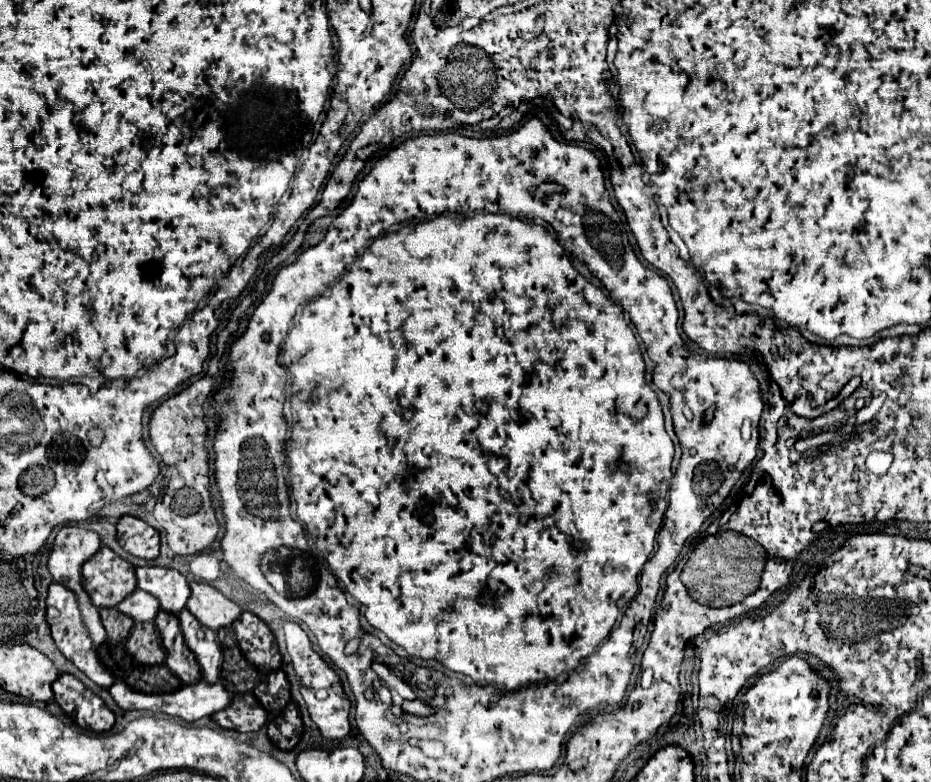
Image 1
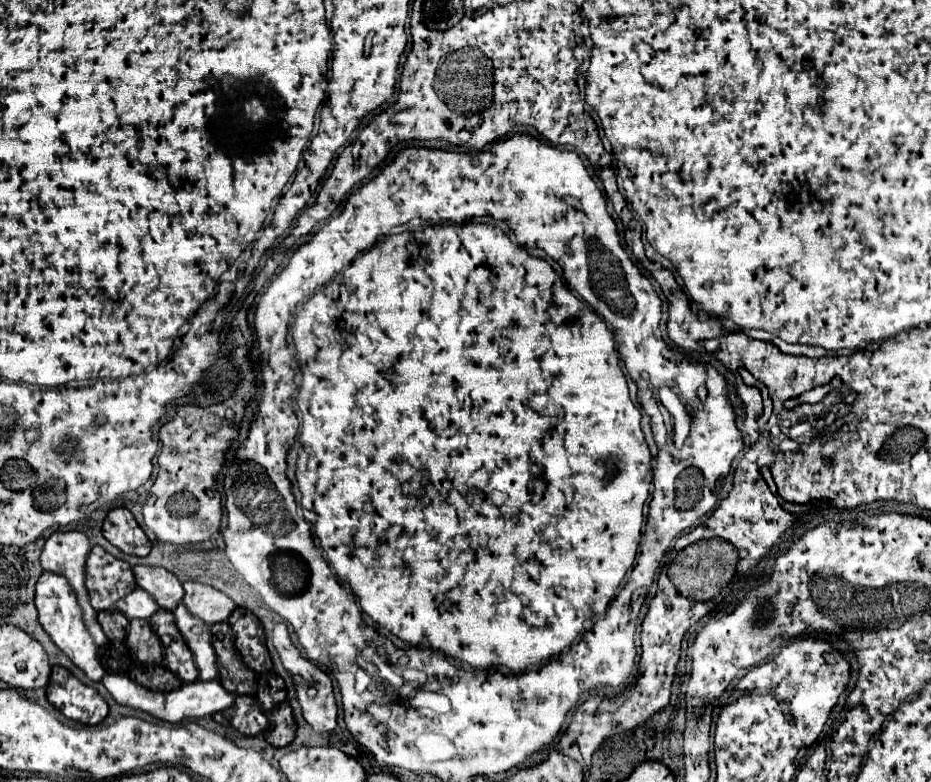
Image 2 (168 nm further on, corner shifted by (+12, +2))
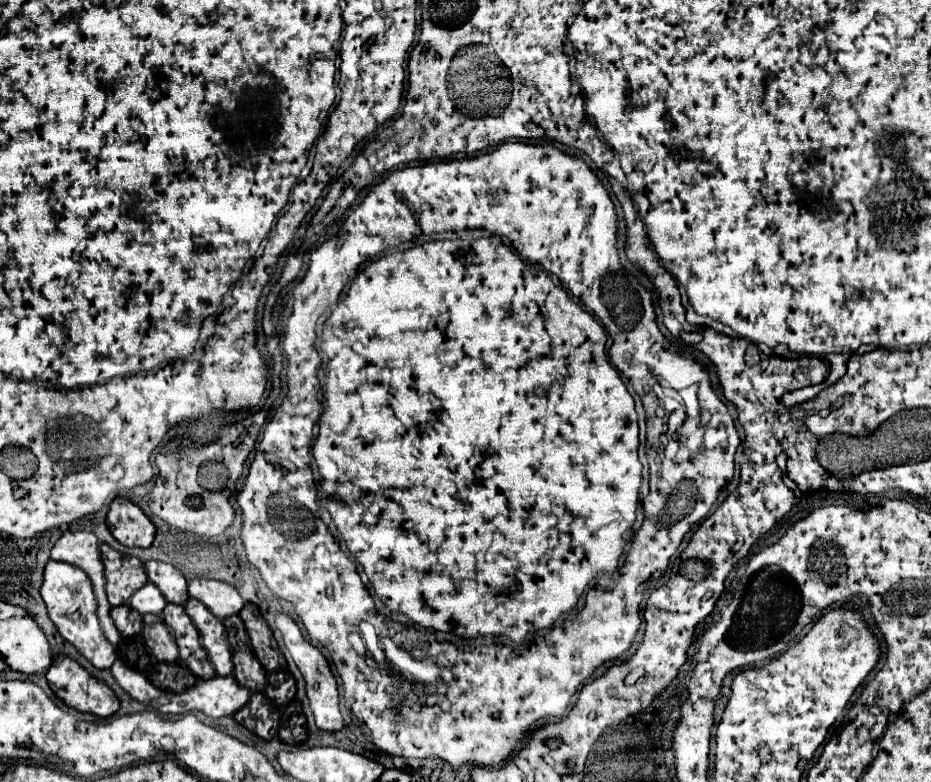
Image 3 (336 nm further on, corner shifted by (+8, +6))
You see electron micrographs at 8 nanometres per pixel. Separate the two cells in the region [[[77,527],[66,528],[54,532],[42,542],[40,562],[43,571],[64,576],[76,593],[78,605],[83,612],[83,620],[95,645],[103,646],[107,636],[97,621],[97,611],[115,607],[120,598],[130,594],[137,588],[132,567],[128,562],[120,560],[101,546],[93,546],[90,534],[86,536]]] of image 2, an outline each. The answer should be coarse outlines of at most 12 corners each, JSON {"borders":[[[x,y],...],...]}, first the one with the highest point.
{"borders":[[[77,527],[42,542],[43,571],[64,576],[76,593],[95,645],[107,636],[85,586],[93,543]],[[95,545],[85,562],[94,610],[137,588],[132,567]]]}

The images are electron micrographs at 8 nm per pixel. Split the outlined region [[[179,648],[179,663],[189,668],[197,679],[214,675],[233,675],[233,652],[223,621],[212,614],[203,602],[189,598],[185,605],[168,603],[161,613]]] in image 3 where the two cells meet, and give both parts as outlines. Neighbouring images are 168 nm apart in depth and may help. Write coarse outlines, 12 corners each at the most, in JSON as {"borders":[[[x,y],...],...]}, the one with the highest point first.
{"borders":[[[195,598],[184,608],[216,675],[233,675],[223,621]],[[184,605],[161,613],[179,648],[179,663],[197,679],[216,675]]]}

